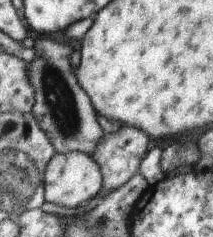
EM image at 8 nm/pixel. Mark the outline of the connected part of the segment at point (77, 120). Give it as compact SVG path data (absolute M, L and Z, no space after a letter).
M60 35L39 36L34 40L33 50L37 56L29 62L28 75L36 87L36 104L32 108L35 120L55 144L58 153L85 152L92 155L104 132L95 117L87 92L77 82L76 73L71 67L73 48Z

